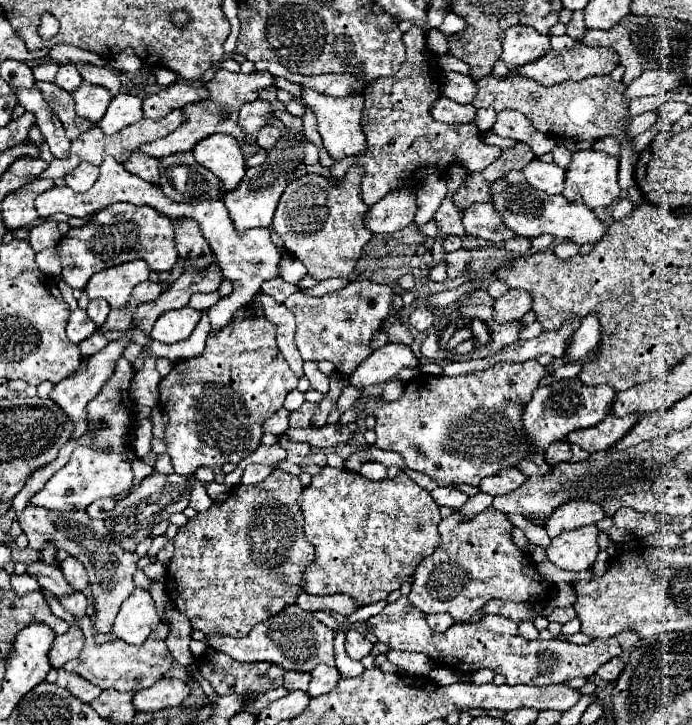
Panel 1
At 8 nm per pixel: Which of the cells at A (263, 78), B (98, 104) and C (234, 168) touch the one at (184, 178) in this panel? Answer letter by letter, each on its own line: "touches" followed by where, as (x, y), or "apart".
A: touches (174, 153)
B: apart
C: touches (208, 170)

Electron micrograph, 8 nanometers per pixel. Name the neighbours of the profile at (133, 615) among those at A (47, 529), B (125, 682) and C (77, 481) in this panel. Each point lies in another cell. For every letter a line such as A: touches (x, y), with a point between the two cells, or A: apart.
A: touches (119, 608)
B: touches (143, 642)
C: apart

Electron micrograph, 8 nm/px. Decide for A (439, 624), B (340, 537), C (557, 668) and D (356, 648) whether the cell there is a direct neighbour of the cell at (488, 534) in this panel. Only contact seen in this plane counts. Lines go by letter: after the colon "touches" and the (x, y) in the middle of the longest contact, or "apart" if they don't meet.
A: touches (443, 612)
B: touches (434, 549)
C: touches (414, 605)
D: apart

